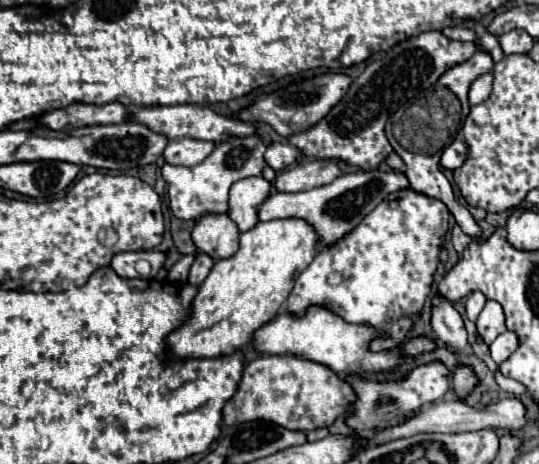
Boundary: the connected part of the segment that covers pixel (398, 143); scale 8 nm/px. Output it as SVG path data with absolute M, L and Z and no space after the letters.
M476 52L470 60L446 70L446 74L442 74L442 78L430 90L416 96L410 102L410 106L406 110L402 110L402 114L396 112L392 116L390 130L386 132L394 152L406 164L406 174L408 174L408 180L410 180L410 188L420 192L420 194L442 200L448 206L450 214L454 216L456 224L462 228L462 232L466 236L474 238L474 240L482 240L482 228L476 224L476 220L472 218L470 212L460 212L458 214L458 210L468 210L468 208L464 208L454 198L452 186L450 186L448 178L440 170L440 156L442 156L442 150L458 136L458 130L462 128L462 114L466 112L470 84L478 76L490 72L492 66L494 66L494 62L486 52Z

